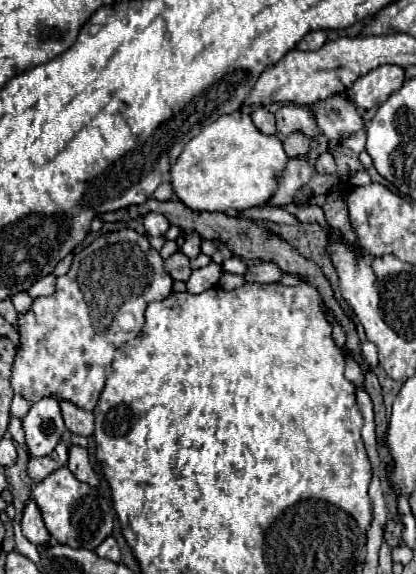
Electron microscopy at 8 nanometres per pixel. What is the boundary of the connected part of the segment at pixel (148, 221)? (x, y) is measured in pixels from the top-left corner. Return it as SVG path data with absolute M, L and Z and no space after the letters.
M147 213L143 217L143 227L149 237L163 237L165 231L169 229L169 221L161 213Z

